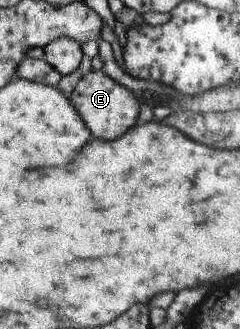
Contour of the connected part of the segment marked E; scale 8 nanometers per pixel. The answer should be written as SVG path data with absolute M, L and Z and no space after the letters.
M90 69L86 73L79 73L79 75L79 81L67 95L67 98L93 137L103 139L103 141L111 141L111 139L117 139L119 135L123 135L123 131L135 126L134 123L139 112L139 101L132 92L113 82L101 70L93 71Z

